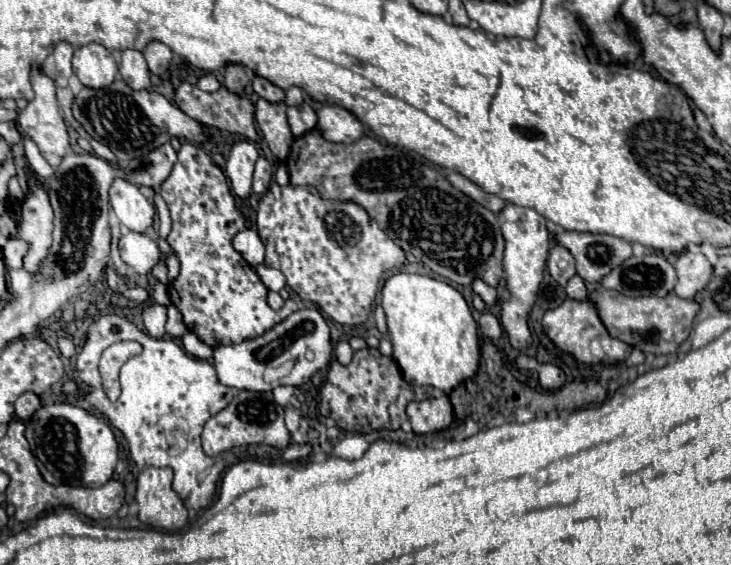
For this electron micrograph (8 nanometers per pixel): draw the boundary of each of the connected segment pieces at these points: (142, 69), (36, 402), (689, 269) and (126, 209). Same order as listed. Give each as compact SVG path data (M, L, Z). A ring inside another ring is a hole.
M132 49L122 51L120 75L136 91L150 87L150 71L148 71L148 65L140 51L132 51Z
M22 393L16 399L14 407L16 407L16 417L22 421L28 421L36 413L36 409L40 409L40 399L34 393Z
M684 251L678 255L676 273L678 273L678 283L674 287L674 293L678 297L690 299L708 285L712 277L712 265L702 253Z
M116 179L110 187L110 201L116 217L124 227L136 233L146 233L154 225L156 209L140 193L140 189L124 179Z

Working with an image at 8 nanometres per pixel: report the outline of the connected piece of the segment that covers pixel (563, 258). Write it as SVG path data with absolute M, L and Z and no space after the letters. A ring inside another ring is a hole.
M554 245L548 257L548 271L560 287L566 287L568 279L576 275L576 263L574 263L572 253L564 249L562 245Z

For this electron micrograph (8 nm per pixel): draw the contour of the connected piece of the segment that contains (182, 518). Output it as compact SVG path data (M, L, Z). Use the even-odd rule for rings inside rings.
M146 467L140 475L138 475L138 483L136 483L136 501L138 501L138 519L146 525L152 525L156 529L166 529L166 531L178 531L186 525L188 521L188 511L184 507L184 503L180 501L180 497L176 497L176 493L172 491L172 469L164 467Z

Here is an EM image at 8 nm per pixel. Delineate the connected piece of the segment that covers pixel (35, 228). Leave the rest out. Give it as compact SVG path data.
M32 173L28 175L28 183L32 187L32 193L24 199L22 205L22 221L18 237L28 245L28 253L24 255L24 269L28 273L38 273L50 253L54 213L46 191L34 179Z

